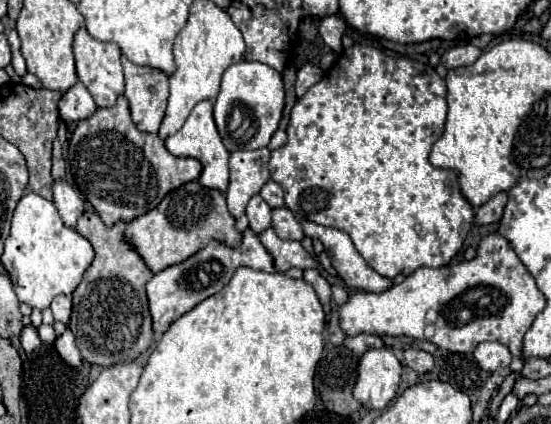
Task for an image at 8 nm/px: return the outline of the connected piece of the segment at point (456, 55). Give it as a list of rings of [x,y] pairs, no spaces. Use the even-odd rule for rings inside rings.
[[[467,43],[467,45],[459,45],[459,47],[449,49],[449,51],[441,57],[441,63],[443,63],[447,69],[457,69],[457,67],[465,67],[465,65],[475,63],[475,59],[477,59],[479,55],[481,55],[481,49],[477,49],[475,45]]]

